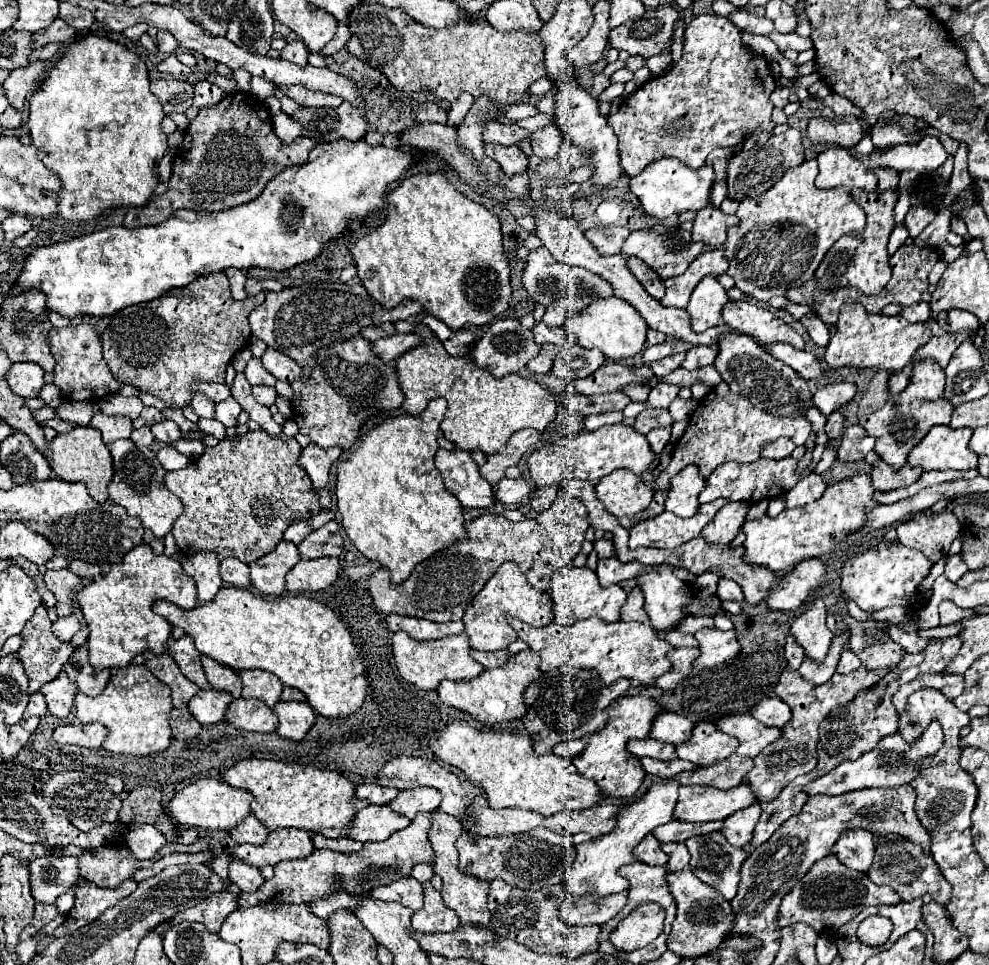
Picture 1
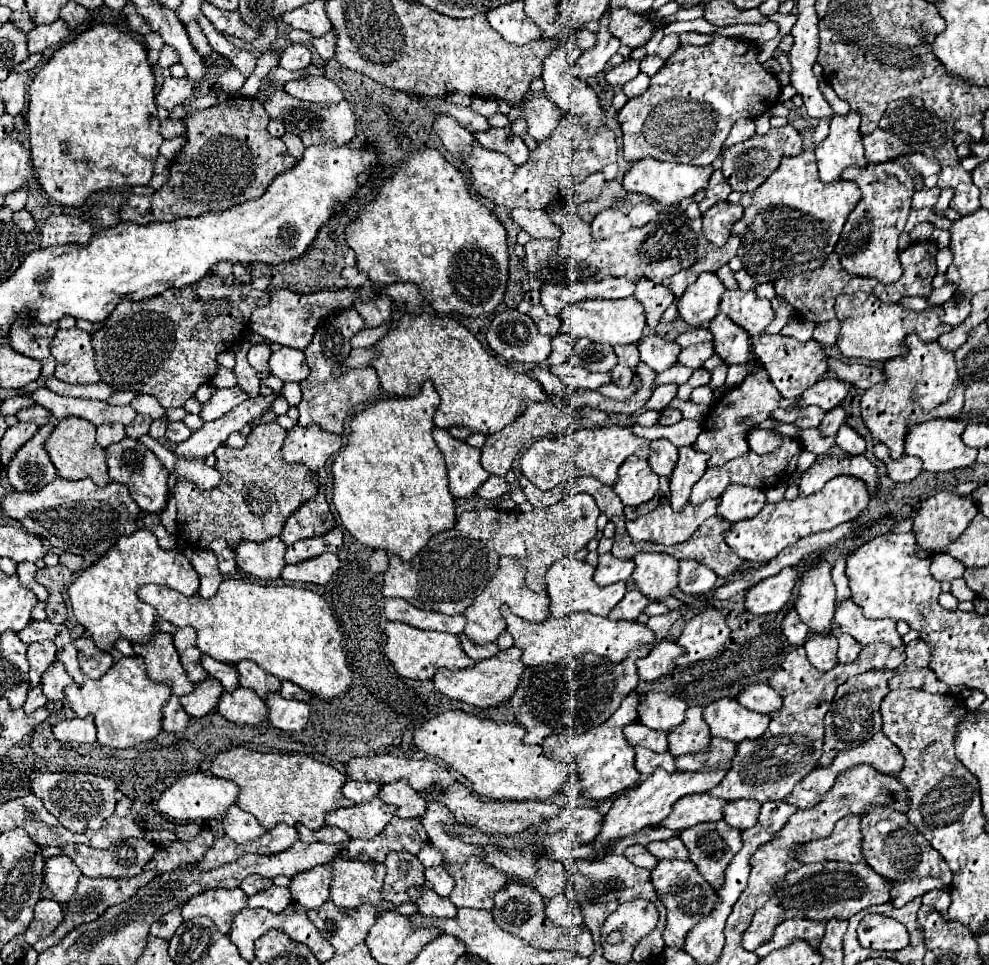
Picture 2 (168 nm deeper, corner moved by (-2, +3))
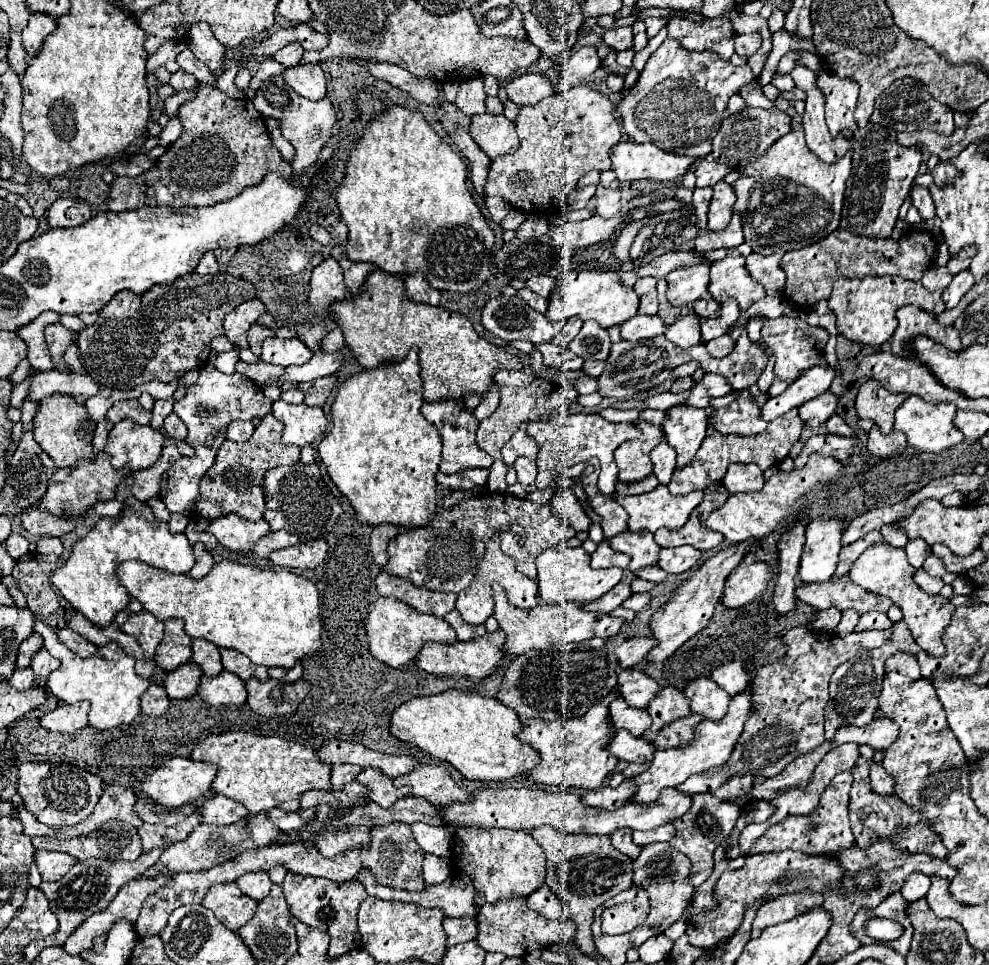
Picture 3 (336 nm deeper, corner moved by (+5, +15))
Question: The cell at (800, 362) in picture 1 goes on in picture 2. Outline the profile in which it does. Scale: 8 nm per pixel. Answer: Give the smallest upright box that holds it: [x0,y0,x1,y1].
[828,358,884,390]

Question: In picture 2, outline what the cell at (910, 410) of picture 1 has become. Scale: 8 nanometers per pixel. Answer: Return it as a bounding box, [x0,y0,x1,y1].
[860,334,964,458]

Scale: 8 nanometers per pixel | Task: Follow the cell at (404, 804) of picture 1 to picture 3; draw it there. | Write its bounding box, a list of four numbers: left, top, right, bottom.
[355,768,411,808]

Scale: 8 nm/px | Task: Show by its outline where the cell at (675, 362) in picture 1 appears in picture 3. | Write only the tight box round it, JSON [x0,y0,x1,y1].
[621,314,667,342]

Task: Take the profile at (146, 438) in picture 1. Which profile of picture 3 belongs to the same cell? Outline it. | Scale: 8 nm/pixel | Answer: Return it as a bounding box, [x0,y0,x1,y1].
[151,398,175,430]

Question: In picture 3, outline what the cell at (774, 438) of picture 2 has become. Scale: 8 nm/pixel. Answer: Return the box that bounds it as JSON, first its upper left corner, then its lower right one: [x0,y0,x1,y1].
[709,390,767,436]

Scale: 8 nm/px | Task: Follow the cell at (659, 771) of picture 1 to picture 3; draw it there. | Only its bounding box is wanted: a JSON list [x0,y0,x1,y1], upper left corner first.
[605,730,655,762]

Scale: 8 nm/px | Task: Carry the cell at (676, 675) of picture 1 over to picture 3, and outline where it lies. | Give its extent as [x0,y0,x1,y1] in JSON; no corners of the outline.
[615,638,657,668]

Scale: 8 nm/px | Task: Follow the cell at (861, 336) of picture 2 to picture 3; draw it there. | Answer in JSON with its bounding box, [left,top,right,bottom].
[829,276,945,346]

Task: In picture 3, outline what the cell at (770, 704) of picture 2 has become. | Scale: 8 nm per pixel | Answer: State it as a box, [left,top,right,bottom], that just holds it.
[711,660,749,696]

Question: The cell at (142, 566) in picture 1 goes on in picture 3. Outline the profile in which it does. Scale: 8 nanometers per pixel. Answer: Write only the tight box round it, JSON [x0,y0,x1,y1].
[51,504,195,626]

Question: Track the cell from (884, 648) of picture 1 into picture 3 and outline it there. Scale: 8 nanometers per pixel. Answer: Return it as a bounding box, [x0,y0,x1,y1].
[797,530,893,614]

